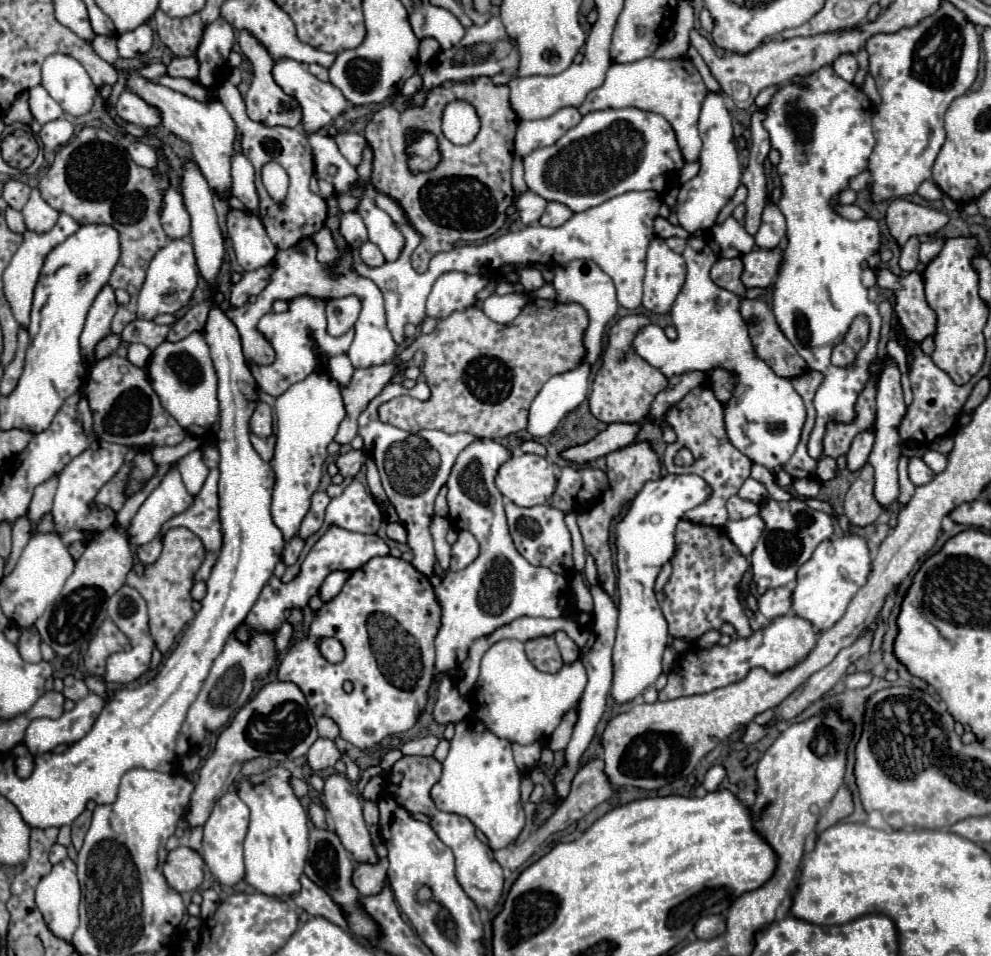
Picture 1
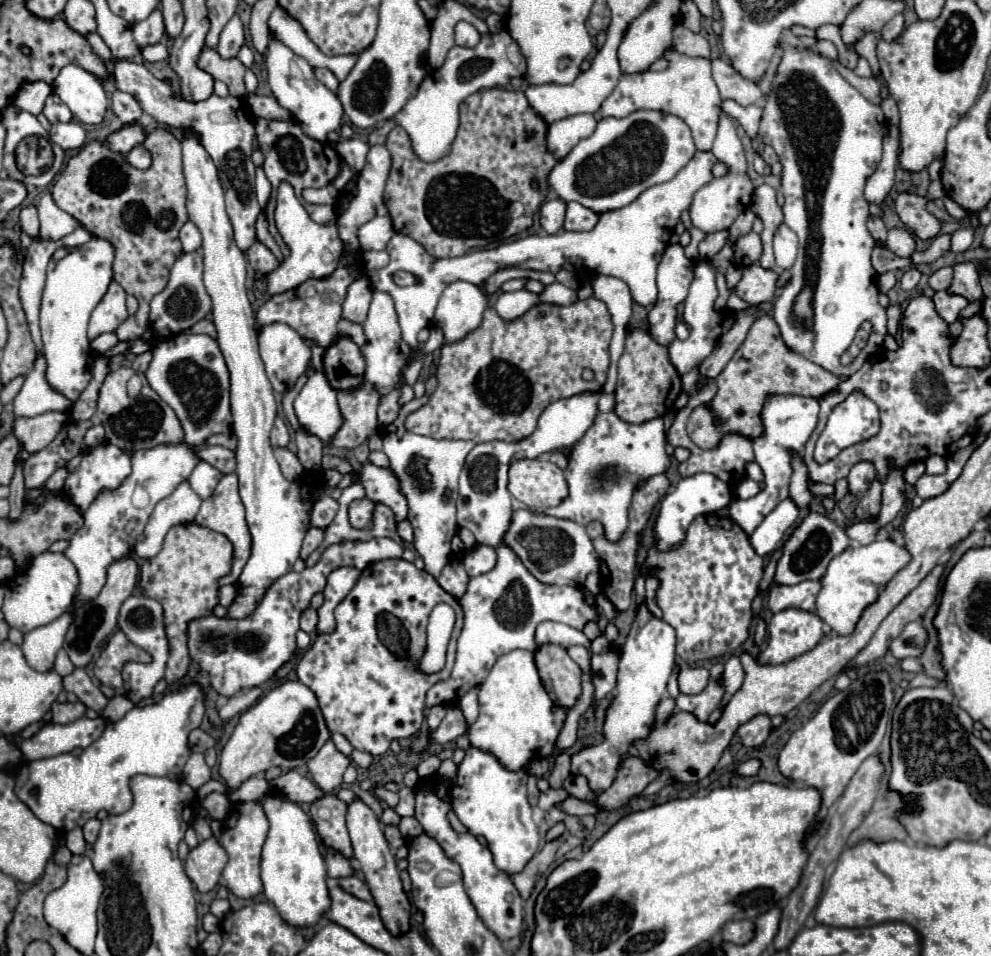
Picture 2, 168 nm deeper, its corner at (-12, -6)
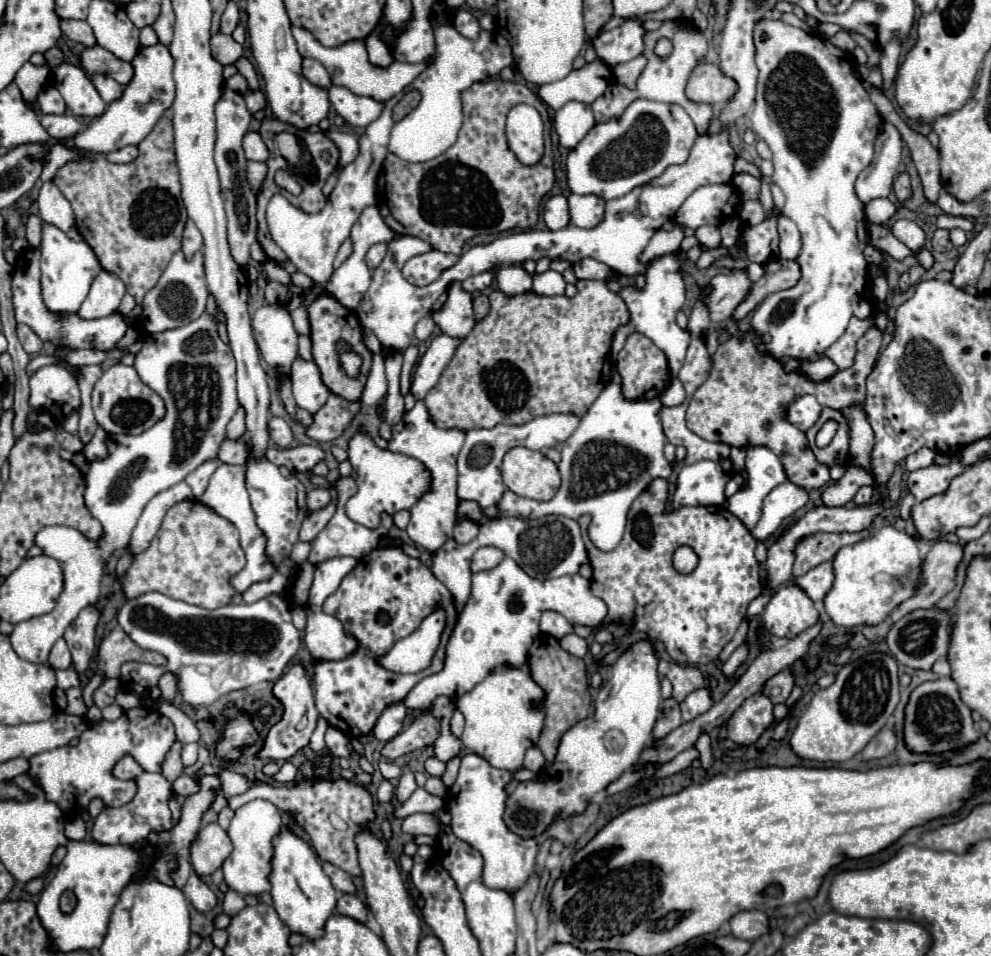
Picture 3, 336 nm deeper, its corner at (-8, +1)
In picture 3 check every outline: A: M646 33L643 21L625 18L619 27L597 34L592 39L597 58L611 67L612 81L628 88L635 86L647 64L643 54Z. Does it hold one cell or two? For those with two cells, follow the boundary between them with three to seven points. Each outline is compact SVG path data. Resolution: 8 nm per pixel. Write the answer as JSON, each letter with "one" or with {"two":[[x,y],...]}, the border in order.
{"A":{"two":[[642,54],[640,53],[634,58],[616,64],[611,68]]}}

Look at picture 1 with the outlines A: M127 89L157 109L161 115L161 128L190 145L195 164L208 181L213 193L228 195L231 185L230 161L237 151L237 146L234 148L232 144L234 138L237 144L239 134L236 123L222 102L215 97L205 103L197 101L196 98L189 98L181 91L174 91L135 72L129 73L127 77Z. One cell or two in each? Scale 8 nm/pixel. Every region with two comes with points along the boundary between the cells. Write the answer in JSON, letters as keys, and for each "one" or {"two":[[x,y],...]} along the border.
{"A":"one"}

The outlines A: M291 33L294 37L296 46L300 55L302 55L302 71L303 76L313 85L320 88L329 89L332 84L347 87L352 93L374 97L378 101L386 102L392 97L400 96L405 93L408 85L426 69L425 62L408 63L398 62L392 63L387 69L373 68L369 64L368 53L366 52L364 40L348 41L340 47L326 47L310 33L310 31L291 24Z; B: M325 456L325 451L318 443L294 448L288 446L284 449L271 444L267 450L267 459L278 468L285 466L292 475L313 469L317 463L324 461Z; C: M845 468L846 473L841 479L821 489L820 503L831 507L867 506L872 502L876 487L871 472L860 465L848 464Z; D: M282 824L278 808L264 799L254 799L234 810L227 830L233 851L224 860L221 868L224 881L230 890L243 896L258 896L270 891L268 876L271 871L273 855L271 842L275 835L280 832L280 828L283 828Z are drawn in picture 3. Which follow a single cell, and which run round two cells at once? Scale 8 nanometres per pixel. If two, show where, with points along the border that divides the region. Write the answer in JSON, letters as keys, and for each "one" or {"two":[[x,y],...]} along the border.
{"A":{"two":[[303,58],[315,58],[327,71],[333,83]]},"B":"one","C":{"two":[[875,486],[864,485],[853,496],[852,504]]},"D":"one"}

